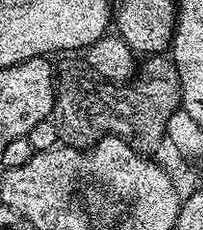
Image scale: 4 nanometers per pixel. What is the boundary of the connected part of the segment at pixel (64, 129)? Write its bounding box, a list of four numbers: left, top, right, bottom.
[54,55,181,155]

